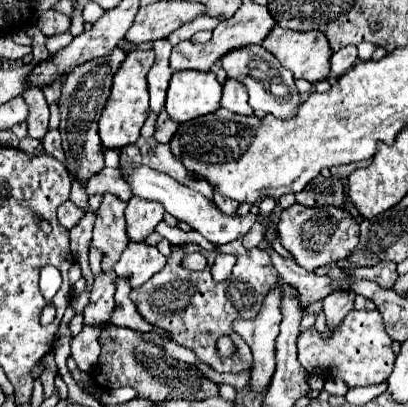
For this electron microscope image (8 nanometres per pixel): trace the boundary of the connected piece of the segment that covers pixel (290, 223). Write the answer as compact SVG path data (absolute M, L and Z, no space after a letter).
M294 203L292 207L282 211L276 231L282 245L292 253L294 261L306 271L316 271L318 267L326 267L330 263L346 259L350 251L354 251L354 247L358 245L358 221L344 209L336 207L308 209Z

